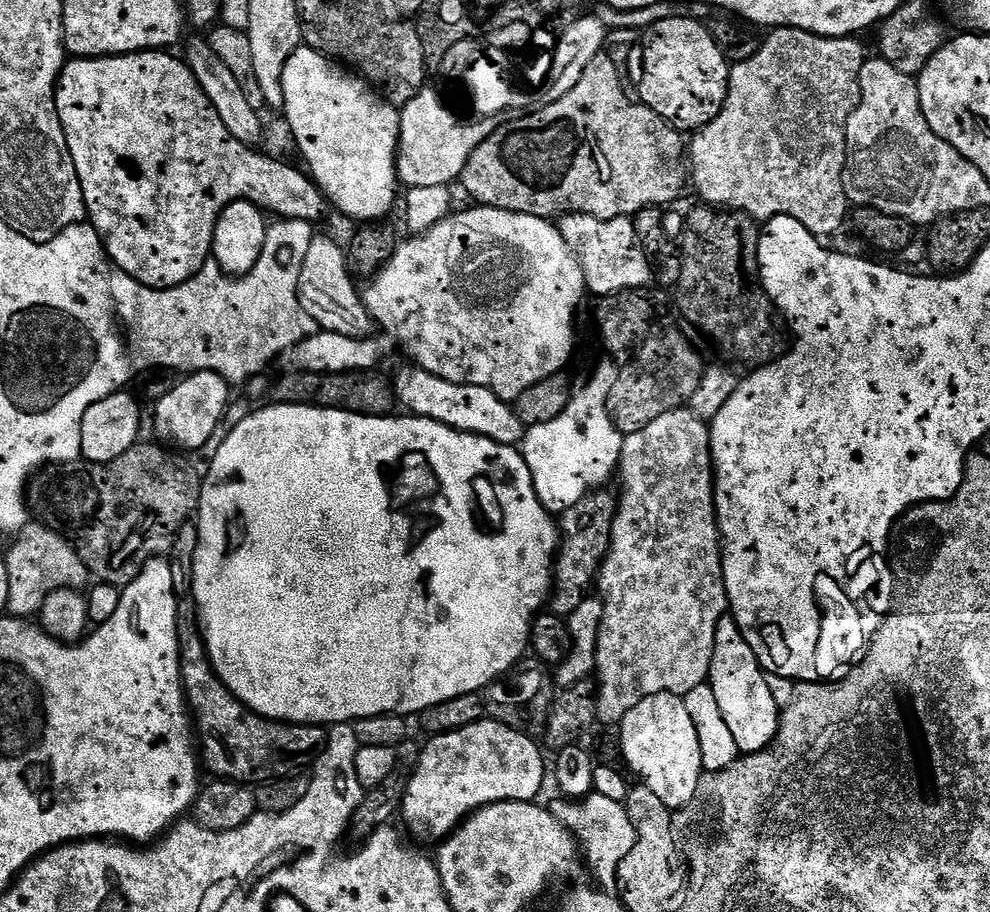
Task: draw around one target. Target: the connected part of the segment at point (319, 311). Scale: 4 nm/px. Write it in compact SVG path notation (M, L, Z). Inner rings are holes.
M313 235L299 275L300 304L323 331L364 338L373 331L371 328L374 328L374 322L363 304L358 288L356 292L350 274L352 272L345 249L328 236Z

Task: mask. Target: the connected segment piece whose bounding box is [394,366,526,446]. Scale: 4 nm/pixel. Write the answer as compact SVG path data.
M412 366L409 372L400 372L394 380L394 396L401 409L413 416L442 422L459 432L485 436L499 444L519 445L524 439L526 426L518 418L515 407L507 400L499 400L490 390L473 384L455 384L438 378L426 370Z

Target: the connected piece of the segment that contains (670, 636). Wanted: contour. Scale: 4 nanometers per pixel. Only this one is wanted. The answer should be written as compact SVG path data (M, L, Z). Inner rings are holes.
M682 407L682 408L676 408L676 409L675 409L675 410L673 410L673 412L667 412L667 413L666 413L666 414L662 414L662 415L661 415L661 416L659 416L659 417L658 417L658 418L654 418L654 422L650 422L650 423L649 423L649 424L648 424L648 425L647 425L647 426L645 426L645 428L643 428L643 429L642 429L642 430L638 430L638 431L637 431L637 432L630 432L630 433L627 433L627 435L625 435L625 436L624 436L624 445L623 445L623 446L622 446L622 454L621 454L621 455L620 455L620 458L619 458L619 461L618 461L618 480L619 480L619 476L620 476L620 484L621 484L621 486L622 486L622 487L624 487L624 493L622 493L622 494L621 494L621 496L618 496L618 507L617 507L617 510L616 510L616 520L615 520L615 521L614 521L614 522L613 522L613 523L612 523L612 545L610 545L610 547L609 547L609 548L608 548L608 555L607 555L607 556L605 556L605 558L604 558L604 563L603 563L603 564L601 564L601 565L600 565L600 574L599 574L599 577L598 577L598 599L599 599L599 601L600 601L600 603L601 603L601 604L603 604L603 605L604 605L604 613L603 613L603 614L602 614L602 618L601 618L601 619L600 619L600 633L599 633L599 634L598 634L598 638L597 638L597 642L596 642L596 670L595 670L595 673L594 673L594 681L595 681L595 680L596 680L596 684L597 684L597 688L596 688L596 692L595 692L595 688L594 688L594 699L595 699L595 701L596 701L596 714L597 714L597 717L598 717L598 720L599 720L599 723L601 723L601 722L602 722L602 723L604 723L604 724L612 724L612 726L616 726L616 725L619 725L619 723L620 723L620 721L621 721L621 720L623 720L623 719L624 719L624 715L625 715L625 714L627 714L627 713L628 713L628 712L629 712L629 710L631 710L631 709L632 709L632 708L633 708L633 707L634 707L634 706L638 706L638 702L642 702L642 701L643 701L643 700L645 700L645 699L646 699L646 698L647 698L647 697L648 697L648 696L653 696L653 695L654 695L654 694L658 694L658 693L659 693L659 692L671 692L671 693L672 693L672 695L674 695L674 696L679 696L679 697L683 697L683 695L684 695L684 693L686 693L686 692L689 692L689 691L690 691L690 690L694 690L694 686L698 686L698 685L699 685L699 684L702 684L702 683L705 683L705 681L707 681L707 678L708 678L708 671L709 671L709 670L710 670L710 666L711 666L711 665L712 665L712 651L713 651L713 650L714 650L714 638L715 638L715 637L716 637L716 627L717 627L717 626L718 626L718 622L719 622L719 621L720 621L720 619L722 619L722 618L723 618L723 617L724 617L724 616L725 616L725 615L726 615L726 613L727 613L727 612L728 612L728 611L729 611L729 606L728 606L728 595L727 595L727 594L726 594L726 586L725 586L725 585L724 585L724 557L723 557L723 555L722 555L722 541L721 541L721 538L720 538L720 525L719 525L719 524L717 524L717 522L716 522L716 493L715 493L715 491L714 491L714 469L713 469L713 467L712 467L712 434L711 434L711 431L710 431L710 428L709 428L709 425L708 425L708 424L707 424L707 423L705 423L705 421L703 421L703 420L701 420L701 419L700 419L700 417L699 417L699 416L697 416L697 415L696 415L696 413L695 413L695 412L693 412L693 411L691 411L691 410L689 410L689 409L688 409L688 408L687 408L687 407Z

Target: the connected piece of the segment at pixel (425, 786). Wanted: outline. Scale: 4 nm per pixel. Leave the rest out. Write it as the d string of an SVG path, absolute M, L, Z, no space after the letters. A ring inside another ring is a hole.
M481 718L475 724L459 728L453 732L443 732L440 736L433 736L423 745L420 760L417 762L414 771L411 773L412 781L410 779L406 784L406 791L402 805L402 816L408 823L408 828L420 840L436 840L435 842L443 841L450 835L458 825L467 820L477 808L484 807L485 804L493 803L497 800L527 800L529 802L535 801L536 796L540 792L540 787L544 784L544 756L540 753L540 748L531 740L531 735L525 734L523 731L509 728L507 724L500 723L499 720L491 718Z

